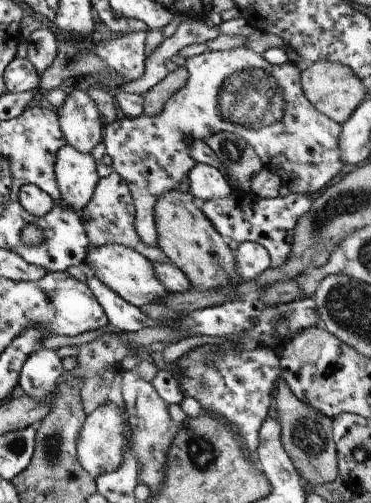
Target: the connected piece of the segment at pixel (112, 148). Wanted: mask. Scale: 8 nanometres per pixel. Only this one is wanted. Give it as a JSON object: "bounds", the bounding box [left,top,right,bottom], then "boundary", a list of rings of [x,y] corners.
{"bounds":[100,47,343,247],"boundary":[[[237,47],[231,50],[210,50],[185,58],[184,67],[188,77],[185,85],[171,95],[164,103],[163,109],[154,117],[123,117],[102,127],[100,142],[105,147],[105,154],[111,159],[113,172],[117,173],[127,184],[134,206],[134,231],[141,245],[155,247],[156,232],[154,227],[154,205],[159,195],[165,191],[189,190],[187,173],[191,170],[193,159],[189,157],[187,143],[191,139],[206,139],[218,132],[229,132],[241,137],[253,151],[262,168],[279,177],[290,193],[315,195],[341,171],[343,163],[339,159],[337,137],[341,133],[339,124],[327,119],[323,113],[316,111],[303,96],[300,87],[300,71],[291,63],[282,65],[268,64],[261,54]]]}

